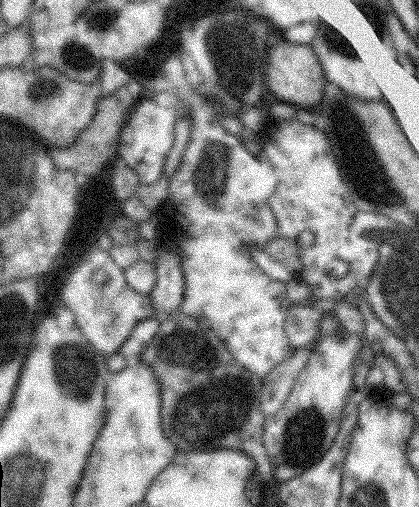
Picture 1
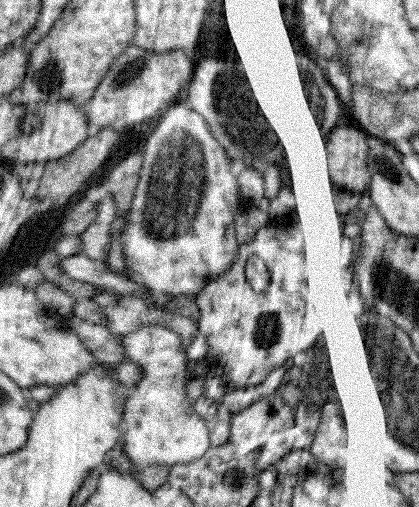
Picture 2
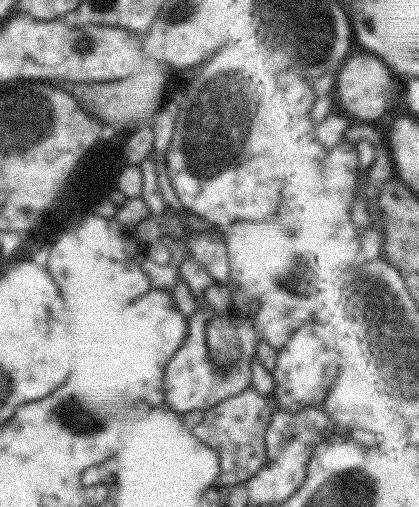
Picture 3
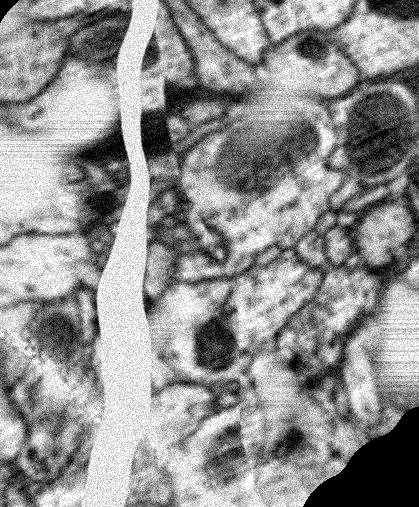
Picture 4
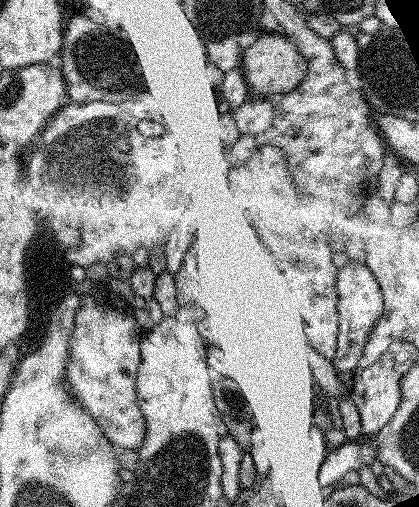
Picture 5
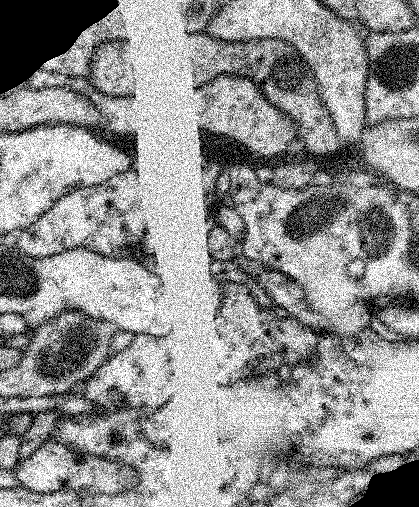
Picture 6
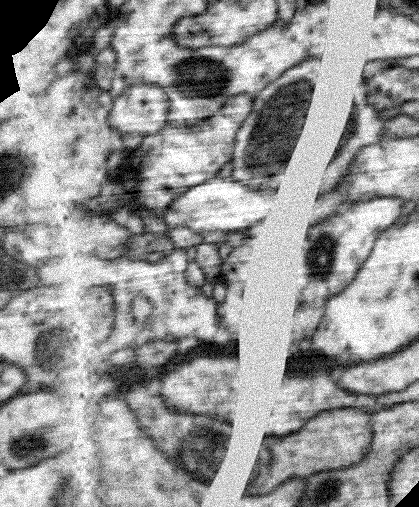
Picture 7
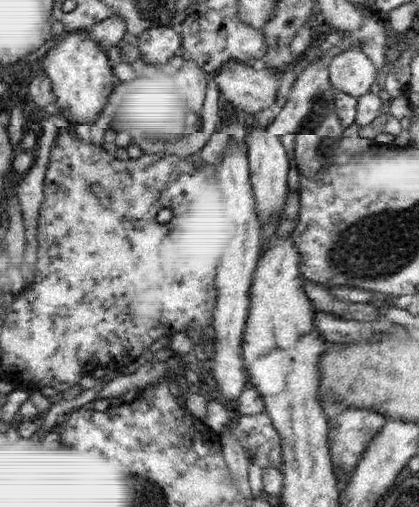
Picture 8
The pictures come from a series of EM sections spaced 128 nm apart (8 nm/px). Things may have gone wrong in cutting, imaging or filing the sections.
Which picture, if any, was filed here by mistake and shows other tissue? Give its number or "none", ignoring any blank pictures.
8

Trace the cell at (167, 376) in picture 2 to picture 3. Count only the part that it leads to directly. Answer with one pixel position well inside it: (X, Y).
(191, 383)

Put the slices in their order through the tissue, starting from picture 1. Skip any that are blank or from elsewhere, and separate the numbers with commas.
1, 2, 3, 4, 5, 6, 7

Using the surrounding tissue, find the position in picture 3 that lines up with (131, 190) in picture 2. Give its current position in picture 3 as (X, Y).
(171, 131)

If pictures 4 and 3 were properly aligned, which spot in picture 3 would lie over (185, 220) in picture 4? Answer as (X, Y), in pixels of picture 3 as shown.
(185, 206)

